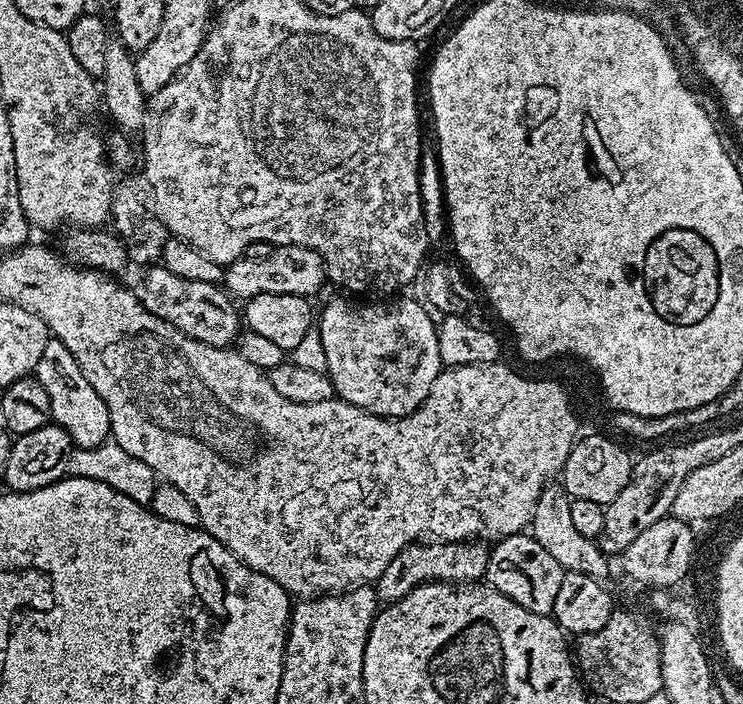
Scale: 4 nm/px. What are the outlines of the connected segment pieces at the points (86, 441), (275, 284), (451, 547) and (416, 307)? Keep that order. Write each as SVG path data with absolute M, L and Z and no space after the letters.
M49 339L46 350L42 350L42 358L38 358L34 375L38 382L42 382L46 394L50 394L51 423L66 430L75 447L97 448L99 444L109 443L112 427L106 402L102 402L102 398L98 398L98 390L86 382L86 374L82 374L74 354L70 354L60 340Z
M281 244L261 260L241 258L227 265L222 284L233 297L241 296L244 302L258 294L298 294L312 298L326 284L324 259L314 249L301 244Z
M432 542L429 548L423 548L423 543L409 544L403 548L399 556L382 570L382 574L374 581L377 601L385 605L400 600L410 594L412 588L429 582L476 582L488 571L489 549L483 548L480 542Z
M400 298L389 299L392 300L389 304L343 304L340 300L332 300L325 306L324 313L318 316L327 374L336 388L336 396L370 414L389 418L408 416L418 410L426 394L430 394L434 378L438 378L442 371L438 354L438 324L435 319L432 321L433 313L411 298L396 299Z

